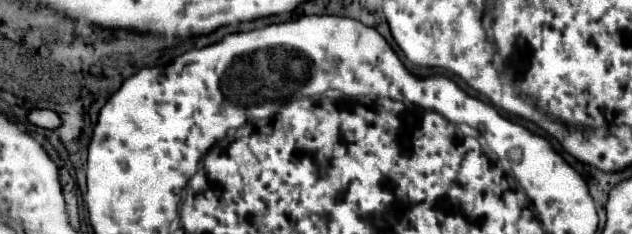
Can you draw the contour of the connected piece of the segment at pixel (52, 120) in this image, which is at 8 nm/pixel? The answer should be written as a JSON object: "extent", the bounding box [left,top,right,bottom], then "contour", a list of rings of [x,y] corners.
{"extent":[28,110,62,130],"contour":[[[32,110],[28,118],[30,118],[32,124],[36,124],[40,128],[48,128],[48,130],[56,130],[56,128],[62,126],[60,116],[52,110]]]}

